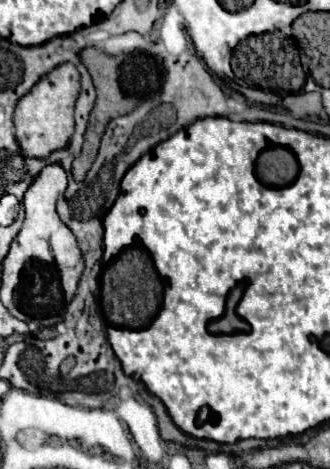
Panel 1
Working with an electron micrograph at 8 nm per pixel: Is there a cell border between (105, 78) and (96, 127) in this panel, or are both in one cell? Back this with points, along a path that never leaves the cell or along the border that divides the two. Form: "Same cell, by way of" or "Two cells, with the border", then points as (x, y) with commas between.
Same cell, by way of (103, 103)

